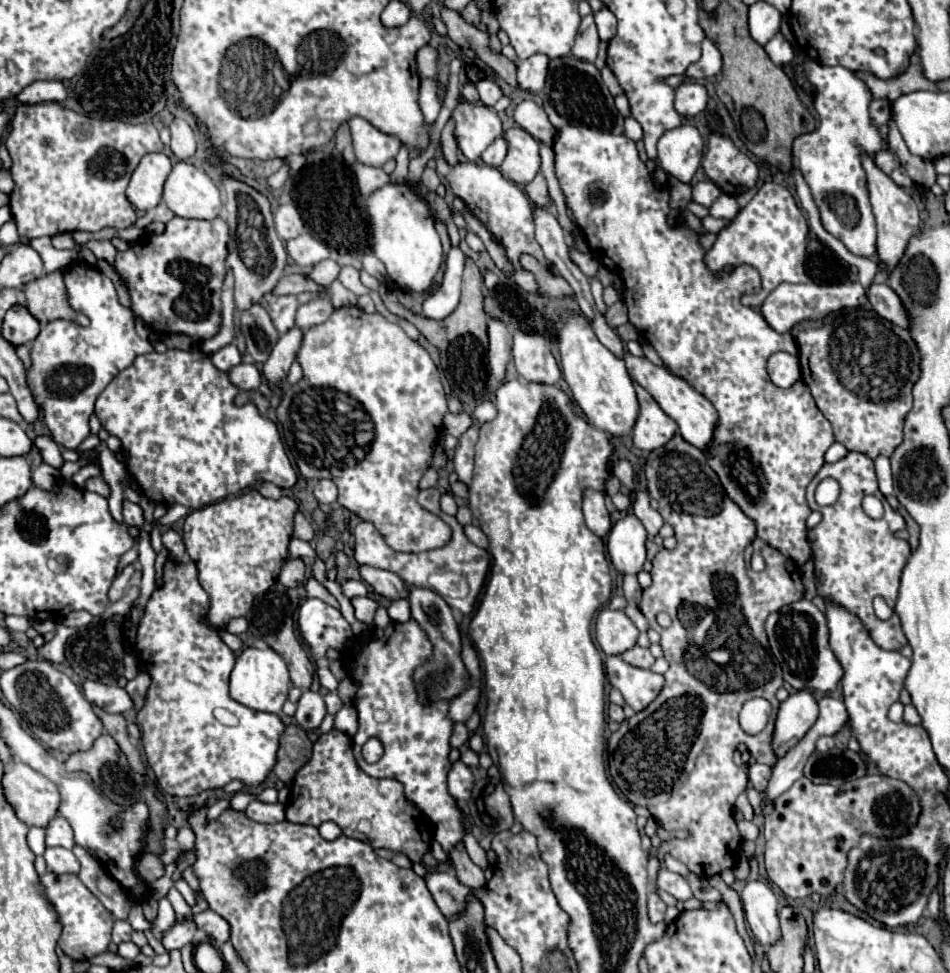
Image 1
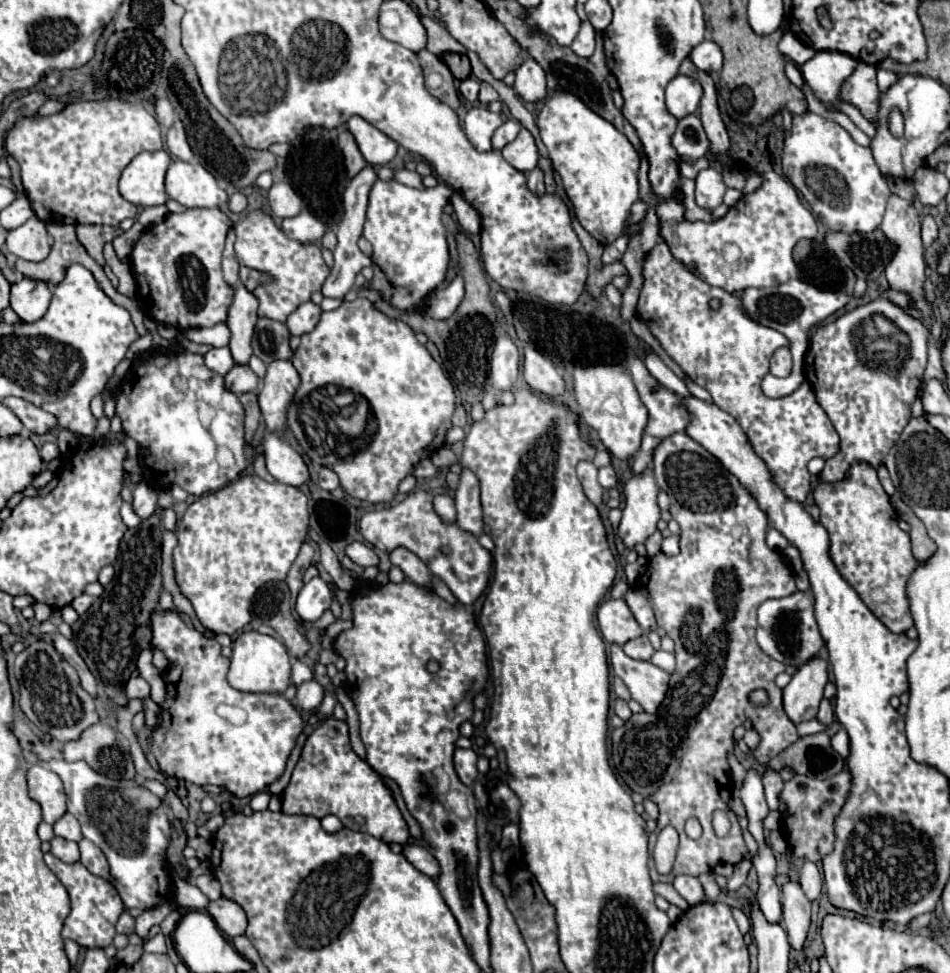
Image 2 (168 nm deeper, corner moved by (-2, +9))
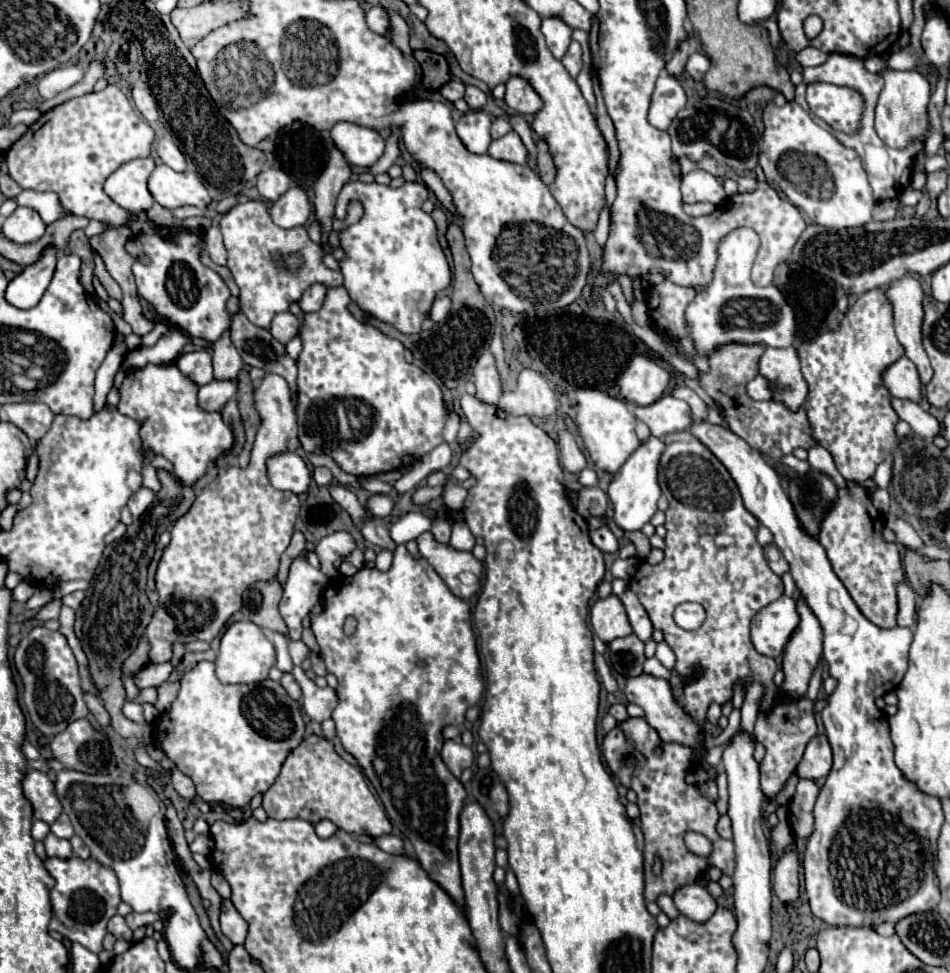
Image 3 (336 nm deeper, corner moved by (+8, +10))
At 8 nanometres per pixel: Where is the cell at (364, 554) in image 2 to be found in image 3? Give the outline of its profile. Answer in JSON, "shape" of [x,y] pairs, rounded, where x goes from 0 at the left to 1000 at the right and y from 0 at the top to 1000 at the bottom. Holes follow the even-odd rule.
{"shape":[[[354,547],[354,549],[341,551],[335,559],[331,559],[328,567],[337,576],[337,586],[347,596],[353,593],[354,578],[366,571],[373,563],[375,559],[366,547]]]}

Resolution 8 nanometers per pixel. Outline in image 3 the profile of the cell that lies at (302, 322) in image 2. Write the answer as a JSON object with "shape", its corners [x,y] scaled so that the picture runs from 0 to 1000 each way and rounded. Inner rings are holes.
{"shape":[[[297,321],[297,323],[291,323],[288,329],[286,329],[286,337],[284,337],[286,345],[301,354],[303,349],[307,349],[312,343],[314,343],[314,329],[312,325],[307,325],[305,321]]]}

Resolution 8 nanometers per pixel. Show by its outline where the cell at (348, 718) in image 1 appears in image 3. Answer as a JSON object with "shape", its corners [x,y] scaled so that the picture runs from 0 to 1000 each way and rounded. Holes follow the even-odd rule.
{"shape":[[[316,684],[307,687],[307,695],[312,697],[312,701],[318,707],[318,728],[322,730],[322,734],[333,740],[333,742],[341,742],[349,736],[352,728],[354,728],[354,711],[349,707],[335,707]]]}

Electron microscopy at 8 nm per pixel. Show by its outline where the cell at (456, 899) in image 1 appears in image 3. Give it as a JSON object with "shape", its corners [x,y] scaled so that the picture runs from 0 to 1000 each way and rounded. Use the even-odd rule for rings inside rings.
{"shape":[[[398,859],[398,861],[392,861],[394,869],[398,869],[400,874],[404,876],[411,876],[411,878],[423,878],[425,876],[425,865],[419,861],[419,859]]]}

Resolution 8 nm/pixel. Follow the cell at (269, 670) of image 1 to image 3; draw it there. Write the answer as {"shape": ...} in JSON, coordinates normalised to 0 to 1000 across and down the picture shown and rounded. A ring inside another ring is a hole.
{"shape":[[[261,637],[244,639],[232,658],[232,668],[227,674],[227,695],[234,703],[263,703],[263,701],[276,701],[282,697],[282,689],[288,684],[291,672],[288,664],[278,652],[274,643]]]}

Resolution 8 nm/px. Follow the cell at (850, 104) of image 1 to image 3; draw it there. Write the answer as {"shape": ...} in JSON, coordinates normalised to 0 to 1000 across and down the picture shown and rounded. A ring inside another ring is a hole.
{"shape":[[[808,105],[802,113],[802,125],[804,140],[800,148],[800,171],[804,175],[804,181],[808,187],[819,191],[840,216],[844,216],[859,230],[878,236],[909,232],[914,230],[914,226],[918,226],[918,214],[922,208],[901,154],[888,152],[874,136],[863,134],[863,129],[853,121],[853,117],[846,115],[838,105],[827,105],[827,109],[823,111],[815,105]]]}

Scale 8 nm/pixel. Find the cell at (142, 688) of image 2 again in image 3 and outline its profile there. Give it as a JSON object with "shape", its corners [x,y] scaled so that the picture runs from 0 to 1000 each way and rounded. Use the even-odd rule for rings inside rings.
{"shape":[[[173,680],[173,682],[156,682],[152,684],[143,695],[141,701],[145,707],[156,707],[156,705],[168,705],[171,701],[177,699],[177,695],[181,693],[183,684],[181,680]]]}

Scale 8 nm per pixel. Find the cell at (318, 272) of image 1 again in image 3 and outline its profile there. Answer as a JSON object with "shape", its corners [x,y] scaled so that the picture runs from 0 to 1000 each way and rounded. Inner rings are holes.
{"shape":[[[349,152],[345,169],[339,175],[339,179],[331,191],[331,197],[333,197],[331,199],[331,216],[333,216],[333,226],[341,234],[341,245],[349,238],[349,222],[352,222],[354,203],[356,203],[360,191],[366,187],[366,183],[368,183],[366,166],[362,164],[358,154]]]}

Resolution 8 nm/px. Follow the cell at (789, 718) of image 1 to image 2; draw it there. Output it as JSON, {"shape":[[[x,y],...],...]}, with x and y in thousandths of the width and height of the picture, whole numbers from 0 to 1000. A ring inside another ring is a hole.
{"shape":[[[863,675],[851,679],[836,692],[834,700],[825,706],[825,731],[836,745],[859,737],[869,702],[869,679]]]}

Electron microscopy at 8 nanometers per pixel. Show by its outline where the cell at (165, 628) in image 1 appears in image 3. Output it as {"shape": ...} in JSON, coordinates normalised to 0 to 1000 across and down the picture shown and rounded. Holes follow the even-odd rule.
{"shape":[[[211,680],[194,693],[187,717],[181,728],[168,736],[162,748],[168,769],[185,789],[204,804],[208,818],[215,824],[229,826],[234,830],[257,830],[269,816],[278,816],[293,800],[303,775],[314,769],[322,756],[316,724],[307,719],[293,701],[282,697],[261,705],[238,705],[227,697],[223,680]]]}

